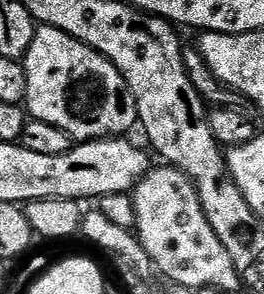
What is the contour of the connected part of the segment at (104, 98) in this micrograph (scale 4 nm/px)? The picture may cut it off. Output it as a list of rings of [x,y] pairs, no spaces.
[[[39,26],[22,64],[27,70],[25,110],[31,118],[45,120],[79,142],[123,136],[136,129],[139,113],[123,73],[81,40],[52,26]]]

